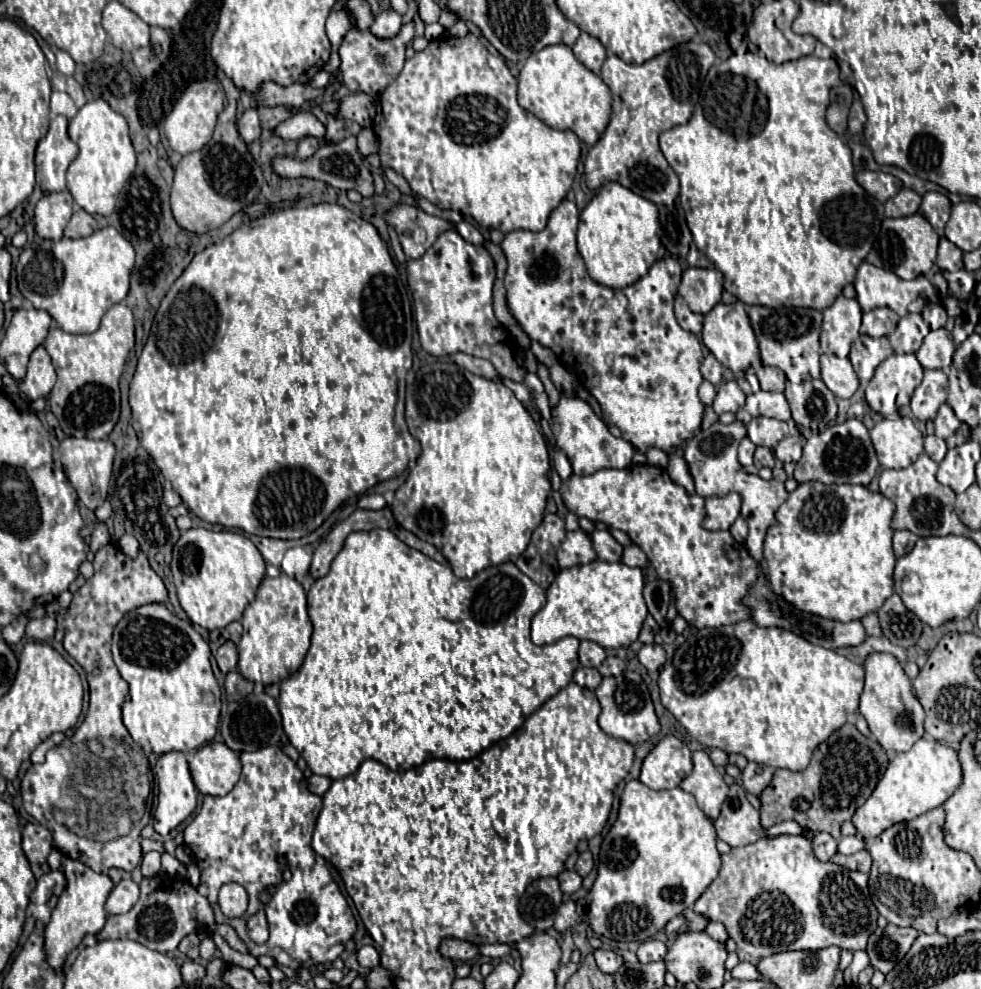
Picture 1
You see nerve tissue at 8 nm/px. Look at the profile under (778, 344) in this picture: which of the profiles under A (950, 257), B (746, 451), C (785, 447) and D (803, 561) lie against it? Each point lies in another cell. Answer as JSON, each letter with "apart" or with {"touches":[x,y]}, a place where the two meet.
{"A":"apart","B":"apart","C":"apart","D":"apart"}

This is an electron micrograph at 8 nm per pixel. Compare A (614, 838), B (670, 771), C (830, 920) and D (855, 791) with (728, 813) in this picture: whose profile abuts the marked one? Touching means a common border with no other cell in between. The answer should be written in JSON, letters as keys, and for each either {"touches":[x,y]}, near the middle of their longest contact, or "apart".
{"A":{"touches":[715,829]},"B":"apart","C":{"touches":[749,843]},"D":{"touches":[759,820]}}

